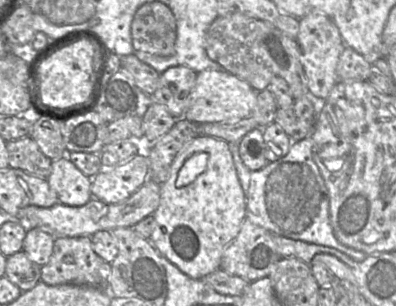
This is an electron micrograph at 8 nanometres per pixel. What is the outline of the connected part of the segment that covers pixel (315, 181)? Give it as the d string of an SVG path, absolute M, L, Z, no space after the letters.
M311 135L291 143L288 153L258 171L252 171L246 198L246 215L254 224L273 235L332 247L355 261L368 255L342 244L335 236L329 214L329 192L313 159Z

